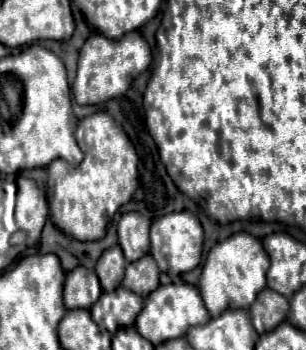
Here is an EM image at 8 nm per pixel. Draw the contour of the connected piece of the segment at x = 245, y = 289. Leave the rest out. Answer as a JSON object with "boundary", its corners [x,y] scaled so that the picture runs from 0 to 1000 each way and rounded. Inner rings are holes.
{"boundary":[[[801,660],[768,666],[735,689],[696,700],[644,809],[657,849],[690,854],[690,866],[670,866],[690,906],[722,900],[742,883],[814,883],[840,837],[866,826],[873,763],[879,763],[879,740],[873,740],[873,717],[859,717],[853,689]]]}

